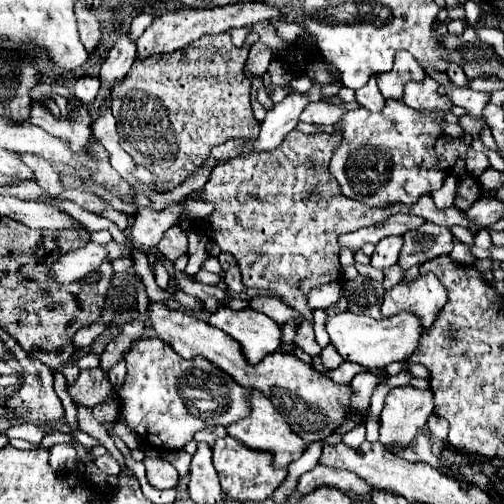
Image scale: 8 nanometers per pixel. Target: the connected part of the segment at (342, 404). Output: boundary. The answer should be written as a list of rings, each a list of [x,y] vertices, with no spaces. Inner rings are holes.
[[[150,303],[148,321],[150,321],[150,327],[156,331],[156,335],[168,345],[172,345],[172,349],[180,353],[182,357],[190,359],[196,355],[204,355],[208,361],[224,369],[228,375],[232,375],[242,387],[258,389],[264,397],[268,397],[274,403],[274,407],[292,427],[292,431],[300,435],[306,443],[324,441],[328,435],[332,435],[352,417],[352,411],[350,411],[352,387],[334,383],[326,373],[316,371],[310,363],[304,363],[292,353],[282,355],[280,351],[276,351],[264,357],[258,365],[248,365],[244,361],[238,341],[234,341],[224,331],[212,325],[206,325],[206,321],[200,321],[188,313],[172,311],[164,303]]]

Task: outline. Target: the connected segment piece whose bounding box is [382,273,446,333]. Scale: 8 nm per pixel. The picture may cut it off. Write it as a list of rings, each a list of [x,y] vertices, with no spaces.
[[[428,273],[420,275],[408,285],[398,283],[390,291],[386,291],[382,303],[382,317],[392,317],[402,311],[412,311],[420,317],[424,333],[434,325],[444,303],[446,303],[446,289],[440,285],[436,275]]]

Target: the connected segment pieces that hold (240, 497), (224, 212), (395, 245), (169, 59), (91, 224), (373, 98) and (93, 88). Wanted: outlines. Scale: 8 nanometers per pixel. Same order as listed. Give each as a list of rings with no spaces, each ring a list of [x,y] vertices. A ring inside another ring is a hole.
[[[230,435],[224,439],[216,439],[212,453],[214,453],[214,467],[218,471],[222,491],[232,501],[240,501],[240,503],[266,501],[272,497],[276,487],[280,487],[280,483],[286,479],[286,469],[272,467],[272,455],[252,451],[244,447],[240,441],[232,439]]]
[[[294,129],[284,137],[280,149],[230,159],[214,169],[202,189],[188,195],[192,201],[214,205],[212,213],[202,219],[200,231],[214,241],[222,253],[236,257],[242,283],[246,287],[276,291],[286,305],[308,319],[312,319],[312,309],[306,303],[308,291],[340,279],[338,235],[376,225],[394,213],[410,213],[442,227],[460,225],[472,231],[472,221],[464,217],[464,211],[456,207],[444,211],[436,209],[430,195],[422,195],[414,205],[392,205],[386,209],[374,209],[344,197],[336,177],[332,177],[328,169],[338,145],[340,133],[304,135]]]
[[[386,237],[386,239],[382,239],[376,245],[374,255],[370,257],[372,259],[370,265],[374,269],[380,269],[380,271],[396,265],[398,263],[398,255],[400,255],[400,247],[402,247],[402,239],[400,237]]]
[[[228,33],[204,35],[184,49],[168,55],[154,55],[142,61],[134,61],[128,77],[112,89],[110,109],[116,117],[120,145],[132,155],[134,163],[160,177],[168,189],[178,187],[188,173],[198,169],[208,157],[212,147],[230,139],[256,139],[260,133],[260,121],[256,121],[250,105],[250,81],[242,75],[248,51],[236,47]]]
[[[57,201],[57,207],[79,221],[90,233],[107,230],[111,233],[113,241],[120,245],[128,245],[125,234],[109,219],[90,213],[71,201]]]
[[[372,75],[372,79],[368,81],[368,85],[364,85],[362,89],[356,91],[356,103],[368,111],[380,111],[384,107],[384,97],[378,89],[376,83],[376,75]]]
[[[80,77],[76,79],[74,83],[74,97],[82,103],[82,105],[88,105],[94,101],[96,93],[100,89],[100,81],[96,77]]]

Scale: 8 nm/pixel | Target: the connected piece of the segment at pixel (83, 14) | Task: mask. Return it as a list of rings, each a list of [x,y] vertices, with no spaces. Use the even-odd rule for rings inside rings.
[[[82,3],[76,5],[76,17],[78,17],[78,31],[80,31],[80,41],[86,47],[86,51],[92,55],[96,47],[100,45],[102,31],[100,31],[100,21],[96,19],[94,11],[86,9]]]

